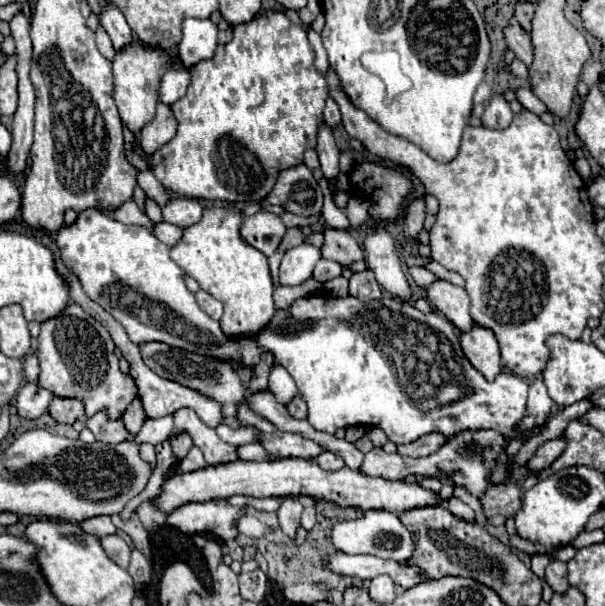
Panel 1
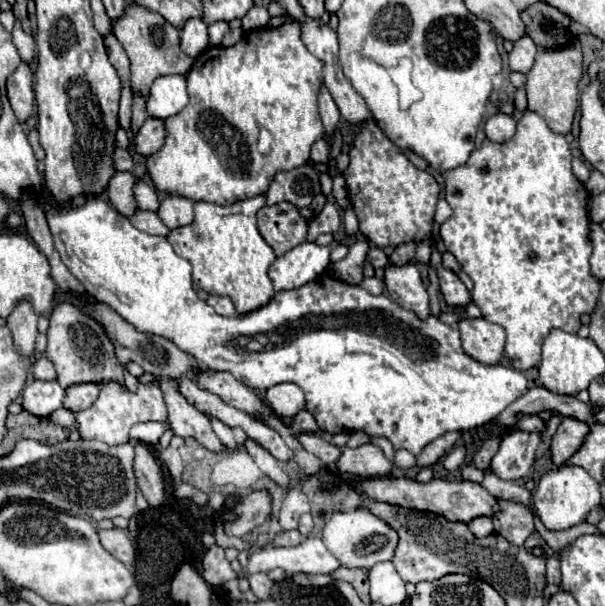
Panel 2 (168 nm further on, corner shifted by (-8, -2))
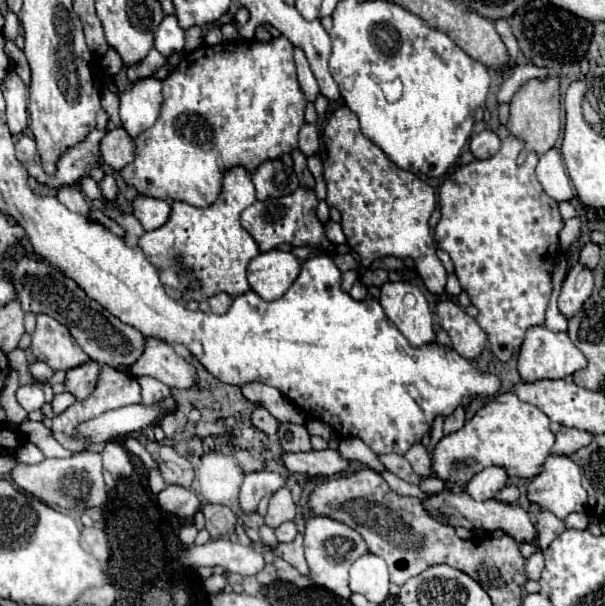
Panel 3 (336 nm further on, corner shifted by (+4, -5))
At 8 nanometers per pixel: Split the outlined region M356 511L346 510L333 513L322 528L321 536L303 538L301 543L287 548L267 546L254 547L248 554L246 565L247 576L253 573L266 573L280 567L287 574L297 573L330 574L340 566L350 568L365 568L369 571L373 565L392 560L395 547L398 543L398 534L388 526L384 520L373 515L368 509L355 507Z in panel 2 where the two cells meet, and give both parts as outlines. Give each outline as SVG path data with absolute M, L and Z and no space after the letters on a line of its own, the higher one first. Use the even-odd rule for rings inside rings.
M356 506L355 510L348 513L345 513L346 510L333 513L322 528L321 538L329 553L338 559L342 567L365 568L369 571L376 563L392 560L398 543L398 534L368 509Z
M321 536L303 538L301 543L287 548L274 548L267 546L254 547L248 554L246 565L247 576L253 573L266 573L280 567L287 574L293 576L297 573L330 574L339 569L338 559L329 553Z

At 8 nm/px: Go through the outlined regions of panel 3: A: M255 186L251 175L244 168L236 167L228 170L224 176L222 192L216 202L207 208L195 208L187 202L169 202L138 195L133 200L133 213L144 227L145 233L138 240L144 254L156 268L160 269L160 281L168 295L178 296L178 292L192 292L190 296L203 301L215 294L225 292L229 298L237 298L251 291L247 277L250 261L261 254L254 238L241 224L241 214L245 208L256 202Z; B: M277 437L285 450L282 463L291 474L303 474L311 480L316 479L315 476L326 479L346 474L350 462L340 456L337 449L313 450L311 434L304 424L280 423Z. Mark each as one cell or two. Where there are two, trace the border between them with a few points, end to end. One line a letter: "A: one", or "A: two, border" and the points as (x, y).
A: two, border (170, 202), (171, 211), (167, 220), (159, 227), (145, 231)
B: two, border (312, 449), (304, 452), (285, 452)

